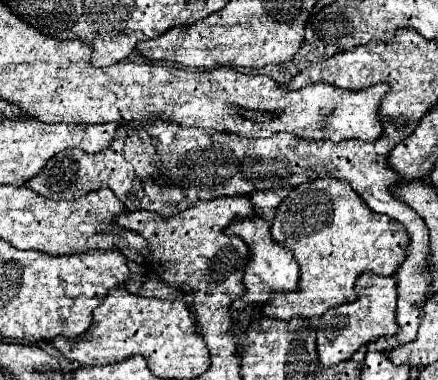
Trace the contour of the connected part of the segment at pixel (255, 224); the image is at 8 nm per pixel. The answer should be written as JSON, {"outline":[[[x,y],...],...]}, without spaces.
{"outline":[[[250,218],[250,220],[242,220],[242,222],[234,222],[228,230],[228,234],[236,234],[240,236],[248,246],[250,246],[250,262],[246,266],[244,272],[244,286],[246,286],[246,294],[236,300],[232,304],[232,312],[244,308],[244,306],[265,305],[270,300],[271,292],[291,292],[298,286],[298,264],[292,256],[292,250],[286,250],[282,246],[278,246],[272,236],[270,236],[270,226],[264,218]]]}

